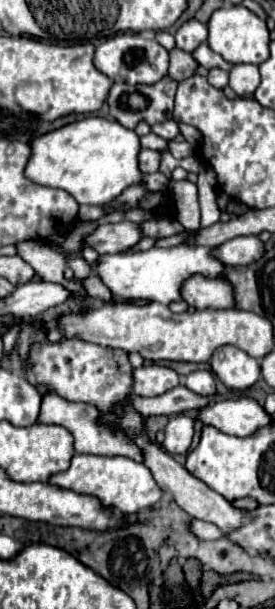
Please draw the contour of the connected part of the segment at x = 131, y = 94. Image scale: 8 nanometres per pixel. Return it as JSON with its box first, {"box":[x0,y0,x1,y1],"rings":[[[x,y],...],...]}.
{"box":[108,77,176,129],"rings":[[[164,77],[154,85],[126,85],[114,83],[108,95],[110,115],[128,129],[134,129],[140,121],[148,125],[170,119],[174,109],[176,81]]]}

